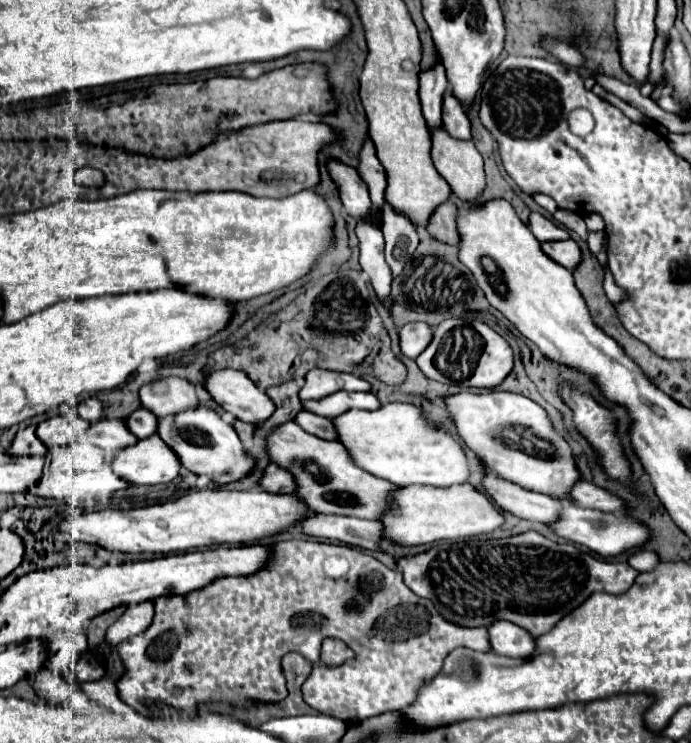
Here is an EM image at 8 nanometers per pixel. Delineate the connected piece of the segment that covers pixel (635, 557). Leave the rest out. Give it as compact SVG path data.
M637 550L635 554L629 556L627 562L629 562L635 570L639 570L639 572L649 572L649 570L653 570L653 568L659 564L659 558L657 558L657 554L651 552L651 550Z

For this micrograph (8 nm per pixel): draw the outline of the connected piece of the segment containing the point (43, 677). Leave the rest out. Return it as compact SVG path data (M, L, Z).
M41 668L27 678L31 680L35 694L45 702L67 702L69 696L80 690L78 682L69 683L63 678L57 678L49 668Z

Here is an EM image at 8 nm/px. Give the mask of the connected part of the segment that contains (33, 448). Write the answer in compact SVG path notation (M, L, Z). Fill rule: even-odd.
M27 426L19 430L11 446L7 448L9 454L41 454L41 450L43 450L43 442L39 442L35 434L35 426Z

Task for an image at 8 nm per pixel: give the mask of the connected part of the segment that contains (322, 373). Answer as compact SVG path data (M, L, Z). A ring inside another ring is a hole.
M313 368L305 376L305 386L299 390L299 398L301 400L319 400L319 398L325 398L339 390L369 392L371 384L355 374Z

